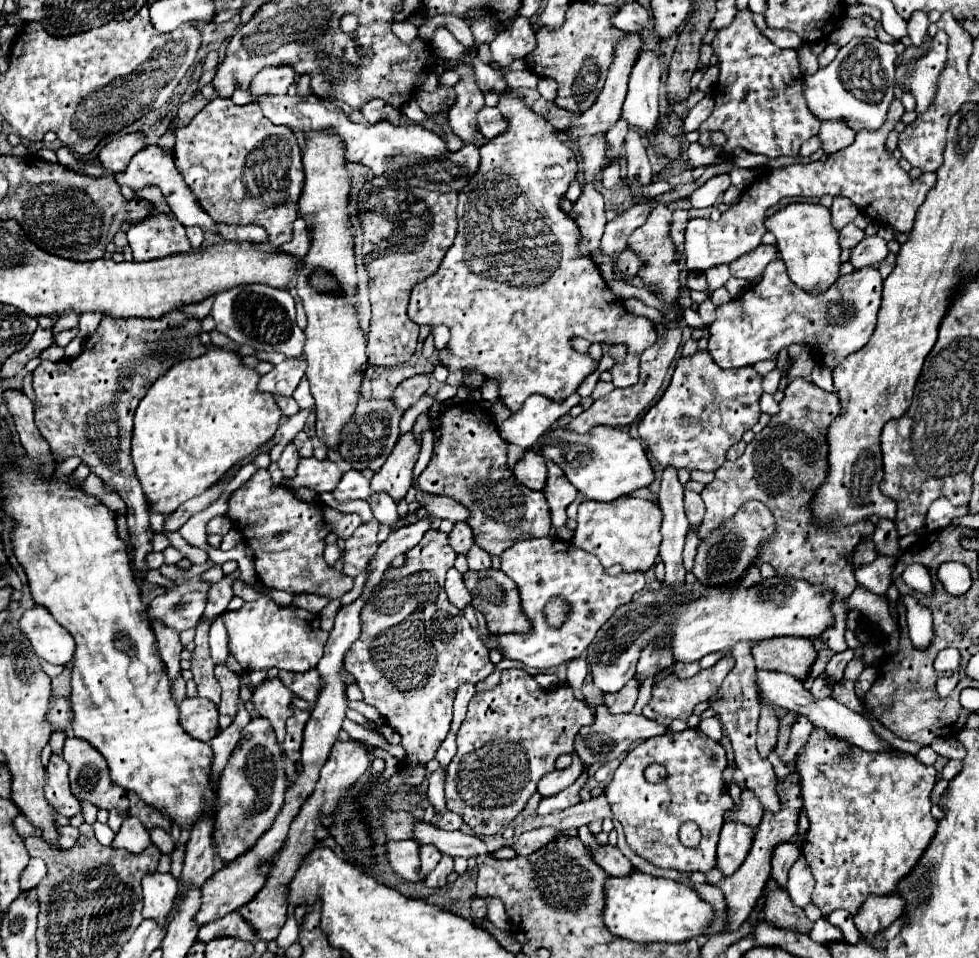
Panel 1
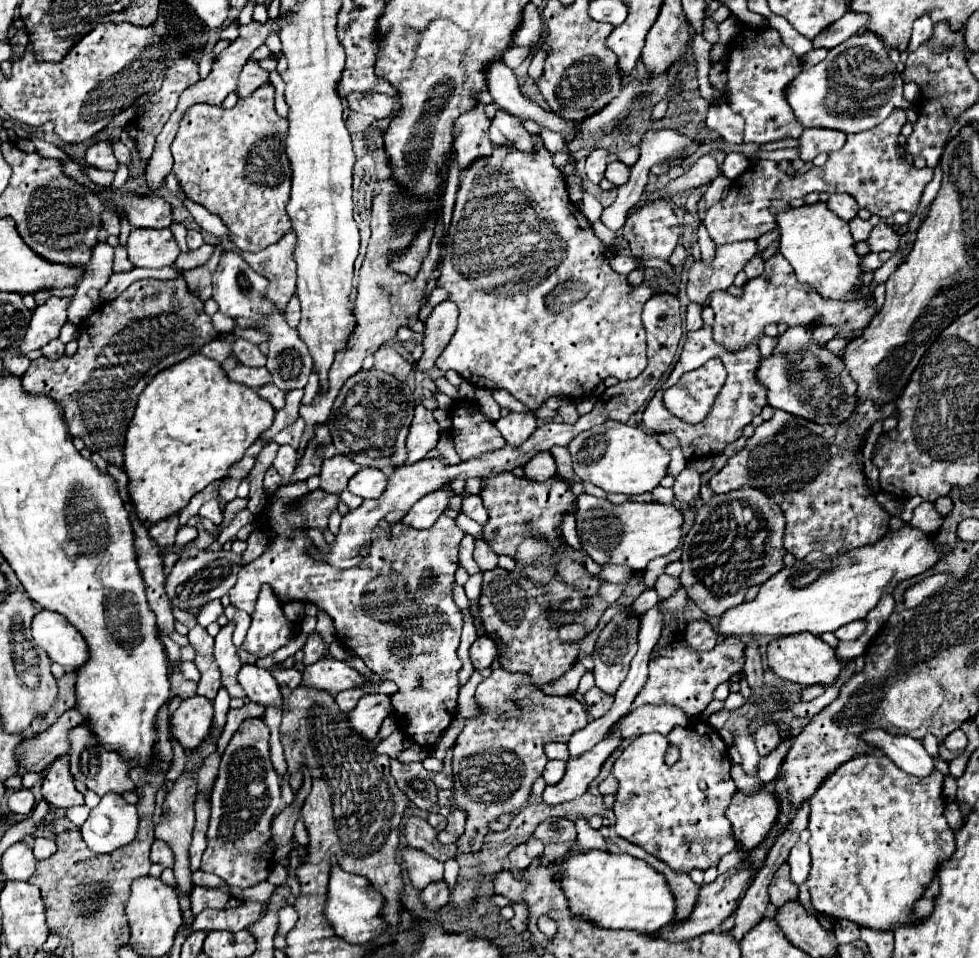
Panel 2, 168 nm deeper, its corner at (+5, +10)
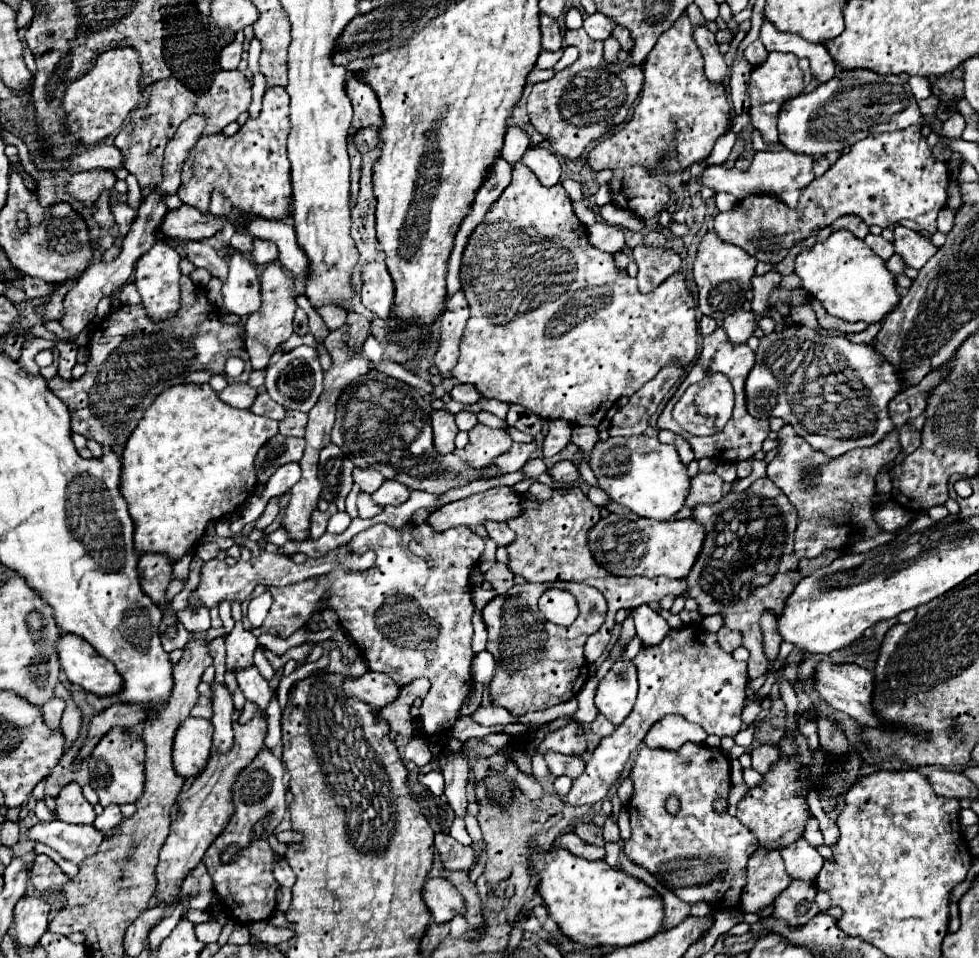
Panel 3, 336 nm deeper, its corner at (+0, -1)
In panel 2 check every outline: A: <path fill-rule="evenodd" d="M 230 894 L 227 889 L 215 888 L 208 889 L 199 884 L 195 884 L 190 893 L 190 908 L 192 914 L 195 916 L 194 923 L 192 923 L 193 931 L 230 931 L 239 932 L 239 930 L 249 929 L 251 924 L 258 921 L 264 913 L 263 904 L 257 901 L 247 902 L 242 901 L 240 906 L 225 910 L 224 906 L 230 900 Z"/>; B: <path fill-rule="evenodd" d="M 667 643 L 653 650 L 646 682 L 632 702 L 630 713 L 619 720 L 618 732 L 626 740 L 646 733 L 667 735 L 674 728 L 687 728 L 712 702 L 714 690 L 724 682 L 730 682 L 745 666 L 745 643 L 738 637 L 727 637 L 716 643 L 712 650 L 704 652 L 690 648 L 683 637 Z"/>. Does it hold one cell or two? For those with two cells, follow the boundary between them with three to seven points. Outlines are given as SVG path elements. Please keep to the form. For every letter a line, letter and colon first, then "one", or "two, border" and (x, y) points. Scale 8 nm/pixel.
A: two, border (223, 909), (207, 908), (195, 917)
B: two, border (631, 711), (642, 704), (668, 702), (677, 705), (692, 719)

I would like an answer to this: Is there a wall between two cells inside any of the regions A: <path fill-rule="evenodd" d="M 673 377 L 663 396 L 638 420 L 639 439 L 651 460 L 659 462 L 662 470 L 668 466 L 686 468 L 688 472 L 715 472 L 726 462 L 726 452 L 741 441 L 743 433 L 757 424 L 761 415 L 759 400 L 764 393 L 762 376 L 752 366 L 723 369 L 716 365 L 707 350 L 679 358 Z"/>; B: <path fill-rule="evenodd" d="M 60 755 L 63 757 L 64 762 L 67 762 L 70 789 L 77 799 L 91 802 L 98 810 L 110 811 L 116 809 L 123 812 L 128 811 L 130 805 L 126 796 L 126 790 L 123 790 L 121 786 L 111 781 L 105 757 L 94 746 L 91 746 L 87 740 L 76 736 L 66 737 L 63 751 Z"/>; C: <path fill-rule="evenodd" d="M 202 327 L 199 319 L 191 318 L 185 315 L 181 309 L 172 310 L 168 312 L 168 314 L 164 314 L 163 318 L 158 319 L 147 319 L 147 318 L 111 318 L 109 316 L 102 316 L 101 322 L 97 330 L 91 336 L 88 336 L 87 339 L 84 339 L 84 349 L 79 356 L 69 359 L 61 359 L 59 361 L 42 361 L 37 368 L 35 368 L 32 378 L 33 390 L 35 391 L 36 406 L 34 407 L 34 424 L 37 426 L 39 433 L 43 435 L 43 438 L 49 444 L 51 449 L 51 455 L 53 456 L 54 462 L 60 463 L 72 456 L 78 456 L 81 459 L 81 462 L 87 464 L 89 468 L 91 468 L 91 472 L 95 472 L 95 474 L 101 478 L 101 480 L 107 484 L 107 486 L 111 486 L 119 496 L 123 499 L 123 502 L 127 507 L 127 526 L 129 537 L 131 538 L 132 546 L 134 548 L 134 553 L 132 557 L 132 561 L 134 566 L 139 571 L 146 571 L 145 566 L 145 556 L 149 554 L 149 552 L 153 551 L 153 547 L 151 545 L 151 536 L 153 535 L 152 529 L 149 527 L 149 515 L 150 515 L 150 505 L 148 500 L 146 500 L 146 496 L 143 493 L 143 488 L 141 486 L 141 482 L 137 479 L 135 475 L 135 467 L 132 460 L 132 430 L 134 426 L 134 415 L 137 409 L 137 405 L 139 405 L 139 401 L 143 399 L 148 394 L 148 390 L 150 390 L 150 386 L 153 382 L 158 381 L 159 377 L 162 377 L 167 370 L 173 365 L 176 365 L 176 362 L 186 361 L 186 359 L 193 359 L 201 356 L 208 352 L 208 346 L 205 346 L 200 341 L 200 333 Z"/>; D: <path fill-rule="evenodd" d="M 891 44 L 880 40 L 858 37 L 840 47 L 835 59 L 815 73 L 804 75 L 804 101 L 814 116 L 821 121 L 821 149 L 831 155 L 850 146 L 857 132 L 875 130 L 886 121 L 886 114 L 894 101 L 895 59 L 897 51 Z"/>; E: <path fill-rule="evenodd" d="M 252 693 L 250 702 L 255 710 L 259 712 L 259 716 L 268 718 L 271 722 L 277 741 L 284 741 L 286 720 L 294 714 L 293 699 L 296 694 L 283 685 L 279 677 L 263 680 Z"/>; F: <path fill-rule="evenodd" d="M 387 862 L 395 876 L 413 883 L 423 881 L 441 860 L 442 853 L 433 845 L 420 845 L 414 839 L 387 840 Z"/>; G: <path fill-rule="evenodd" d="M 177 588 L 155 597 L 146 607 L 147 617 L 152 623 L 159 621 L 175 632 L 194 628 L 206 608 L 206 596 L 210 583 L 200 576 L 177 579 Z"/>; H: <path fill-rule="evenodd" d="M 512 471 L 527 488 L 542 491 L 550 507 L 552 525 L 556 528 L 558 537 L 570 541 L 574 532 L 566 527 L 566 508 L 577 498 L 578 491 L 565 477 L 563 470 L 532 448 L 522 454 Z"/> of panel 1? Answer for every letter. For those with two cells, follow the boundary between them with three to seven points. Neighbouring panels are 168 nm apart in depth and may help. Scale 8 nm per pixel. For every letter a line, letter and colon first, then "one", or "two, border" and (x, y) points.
A: one
B: one
C: one
D: two, border (821, 121), (843, 120), (857, 131)
E: one
F: two, border (420, 845), (418, 848), (419, 866), (417, 871), (422, 880)
G: one
H: two, border (546, 460), (547, 473), (542, 491)

